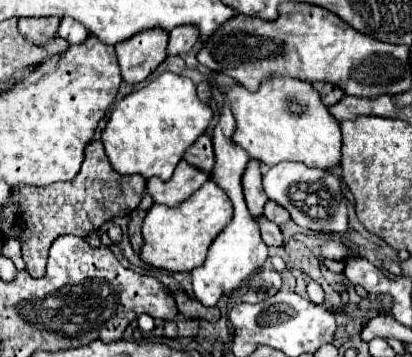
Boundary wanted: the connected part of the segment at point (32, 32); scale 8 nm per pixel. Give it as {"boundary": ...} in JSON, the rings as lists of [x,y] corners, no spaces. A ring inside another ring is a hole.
{"boundary":[[[27,17],[19,19],[19,31],[25,39],[29,39],[35,45],[47,43],[51,37],[57,35],[59,29],[59,17]]]}

